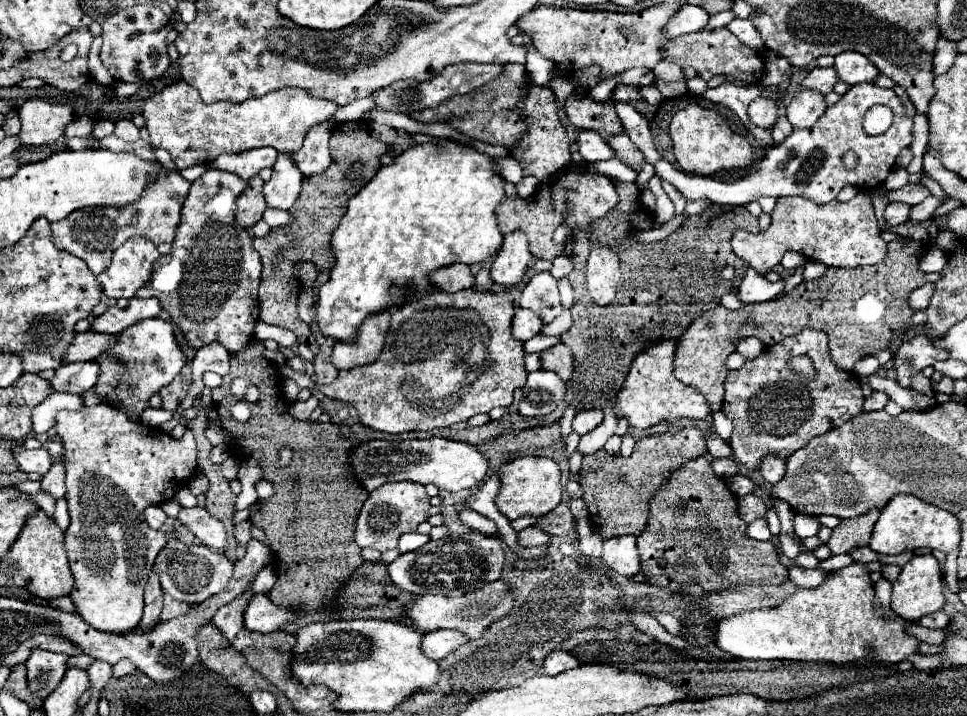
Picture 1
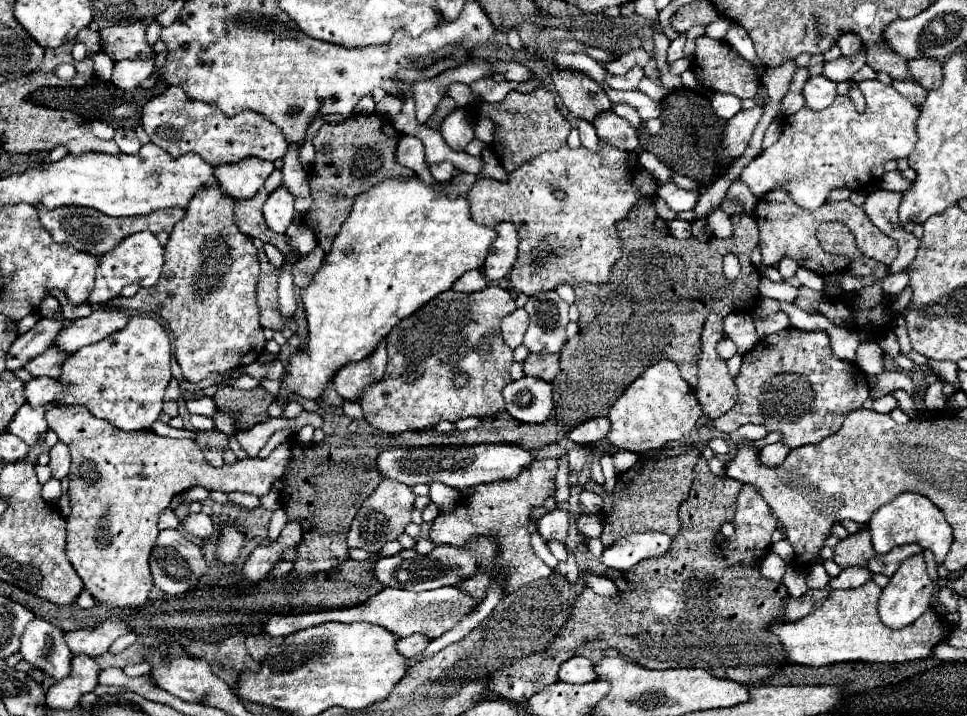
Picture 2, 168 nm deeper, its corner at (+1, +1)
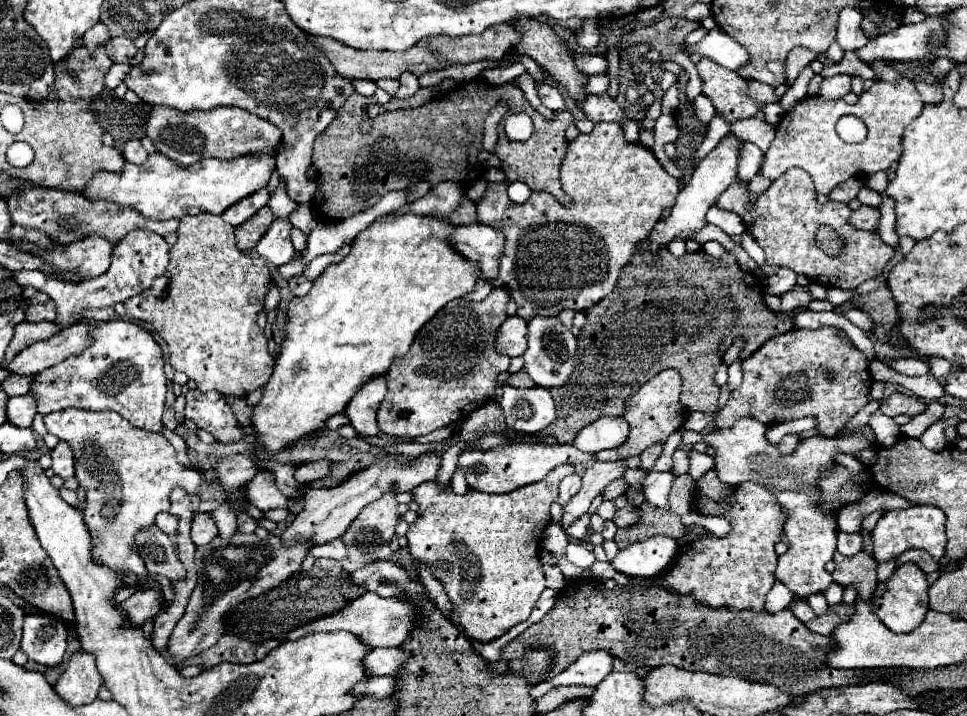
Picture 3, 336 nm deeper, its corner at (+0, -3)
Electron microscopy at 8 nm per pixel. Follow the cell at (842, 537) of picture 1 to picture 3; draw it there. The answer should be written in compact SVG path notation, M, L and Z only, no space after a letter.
M861 550L855 556L843 556L835 552L835 570L833 570L833 580L839 582L841 586L857 586L857 592L861 598L871 598L871 594L877 588L877 578L875 578L875 568L877 562L871 554Z

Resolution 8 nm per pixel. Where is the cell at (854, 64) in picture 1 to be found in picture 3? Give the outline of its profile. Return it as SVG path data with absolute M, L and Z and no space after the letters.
M843 8L839 14L837 44L847 52L847 50L859 50L867 42L869 40L861 30L861 12L853 8Z

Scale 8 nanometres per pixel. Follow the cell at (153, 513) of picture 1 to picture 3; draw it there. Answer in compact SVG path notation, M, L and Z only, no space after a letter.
M163 512L163 514L157 514L157 522L155 522L165 534L169 534L169 536L173 536L173 534L177 534L177 516L173 516L173 514L169 514L169 512Z

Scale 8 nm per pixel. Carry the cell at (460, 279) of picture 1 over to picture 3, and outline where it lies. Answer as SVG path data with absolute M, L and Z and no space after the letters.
M479 278L479 280L477 280L477 286L475 286L475 290L473 290L473 292L469 292L467 296L463 296L463 298L465 298L465 300L473 300L473 302L477 302L477 300L485 300L485 298L489 296L491 288L493 288L493 284L491 284L489 280L485 280L485 278Z

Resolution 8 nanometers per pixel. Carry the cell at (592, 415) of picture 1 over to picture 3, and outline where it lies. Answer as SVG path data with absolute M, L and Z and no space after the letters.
M603 416L597 422L585 426L577 434L573 444L583 452L597 454L601 450L621 446L627 434L629 434L629 424L621 416Z

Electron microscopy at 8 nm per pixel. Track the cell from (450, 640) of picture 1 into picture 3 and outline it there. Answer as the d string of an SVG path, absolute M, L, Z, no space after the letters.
M375 648L367 654L365 664L369 666L369 674L397 674L409 660L409 650L403 648Z

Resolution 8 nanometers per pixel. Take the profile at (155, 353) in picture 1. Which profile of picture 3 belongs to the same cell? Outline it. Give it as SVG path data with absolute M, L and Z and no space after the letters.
M109 320L95 324L93 344L79 356L51 366L37 374L31 388L37 398L39 414L59 412L67 408L105 412L113 410L127 418L133 426L147 432L161 430L161 414L165 408L167 376L163 370L163 350L149 330L127 322Z

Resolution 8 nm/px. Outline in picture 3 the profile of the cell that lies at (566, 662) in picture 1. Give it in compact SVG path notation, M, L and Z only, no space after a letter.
M589 652L579 656L565 672L557 674L553 680L534 686L530 695L538 699L558 686L593 686L595 688L611 672L611 668L613 668L611 654Z

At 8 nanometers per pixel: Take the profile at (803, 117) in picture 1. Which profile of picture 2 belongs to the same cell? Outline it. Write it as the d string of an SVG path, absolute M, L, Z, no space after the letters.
M822 74L810 76L802 92L806 96L806 106L812 110L824 110L838 96L836 82L828 82L828 78L824 78Z

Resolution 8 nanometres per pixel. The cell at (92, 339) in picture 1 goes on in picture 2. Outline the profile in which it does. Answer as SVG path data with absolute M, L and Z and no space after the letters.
M48 348L44 354L32 358L30 362L24 364L24 368L34 376L34 378L40 378L40 376L46 376L46 378L58 378L60 376L60 364L64 362L66 354L60 352L58 348Z

